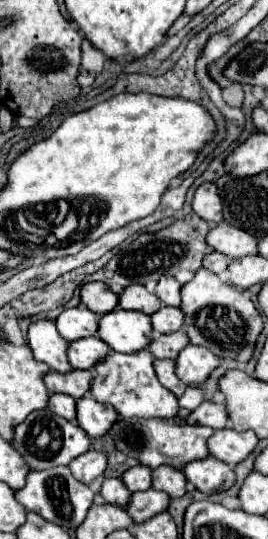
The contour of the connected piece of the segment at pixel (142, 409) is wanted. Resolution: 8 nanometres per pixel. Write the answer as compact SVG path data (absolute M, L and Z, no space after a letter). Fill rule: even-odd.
M138 351L136 355L120 355L112 353L104 363L98 363L94 367L94 383L92 383L92 397L98 403L108 403L112 405L122 417L140 417L140 419L150 419L150 417L162 417L162 419L172 419L178 415L178 399L160 387L160 381L156 379L154 367L152 367L152 353Z

